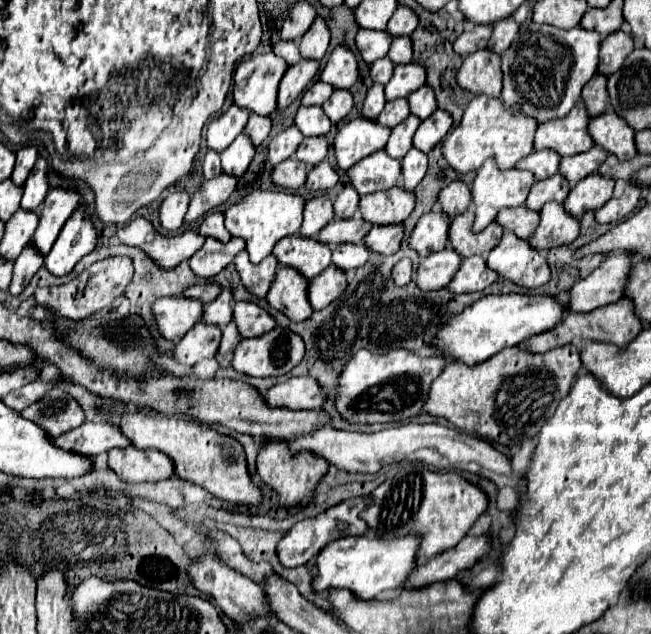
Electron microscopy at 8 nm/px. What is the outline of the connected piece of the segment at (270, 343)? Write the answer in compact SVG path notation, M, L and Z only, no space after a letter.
M276 326L274 330L258 338L244 338L234 352L232 368L248 376L286 376L294 366L302 362L304 354L306 354L306 346L304 346L302 336L288 328Z

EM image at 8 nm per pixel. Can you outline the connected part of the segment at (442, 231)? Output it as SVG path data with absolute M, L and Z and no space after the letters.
M440 210L428 212L418 220L414 232L410 234L410 246L418 250L420 256L438 252L448 244L448 230L450 218L446 214L442 214Z

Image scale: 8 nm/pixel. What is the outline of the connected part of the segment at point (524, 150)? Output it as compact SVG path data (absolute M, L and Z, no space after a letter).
M478 94L472 98L468 108L464 110L462 122L444 138L442 152L448 164L460 174L478 170L488 156L494 156L498 160L498 166L508 170L508 168L514 168L520 158L534 152L536 128L538 128L538 122L526 116L518 106L506 108L500 98Z

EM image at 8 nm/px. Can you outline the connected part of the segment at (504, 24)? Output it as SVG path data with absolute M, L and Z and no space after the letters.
M514 16L498 20L494 24L494 32L488 48L494 52L504 52L512 44L512 40L518 36L518 32L520 32L520 24L514 20Z

